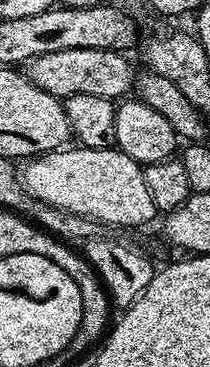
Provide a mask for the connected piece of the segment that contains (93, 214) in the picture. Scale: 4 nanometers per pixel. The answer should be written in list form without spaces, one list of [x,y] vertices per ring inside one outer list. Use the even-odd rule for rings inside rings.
[[[81,146],[63,147],[56,152],[45,152],[25,161],[26,169],[21,169],[20,179],[25,192],[41,204],[56,206],[65,212],[83,216],[99,225],[111,224],[114,228],[138,228],[149,222],[153,216],[159,215],[156,202],[152,202],[152,193],[144,182],[144,167],[137,164],[128,154],[124,154],[116,146],[108,148],[83,148]]]

